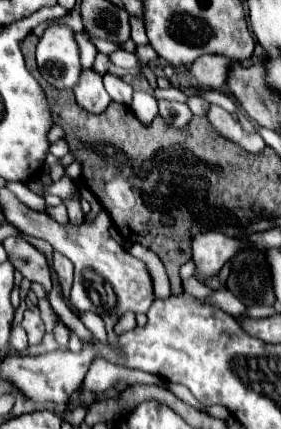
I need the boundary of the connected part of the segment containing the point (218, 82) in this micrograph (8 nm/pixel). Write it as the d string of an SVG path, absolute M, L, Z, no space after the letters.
M203 55L191 65L189 71L201 87L221 89L227 83L227 77L233 65L235 65L233 59L219 57L219 55Z

